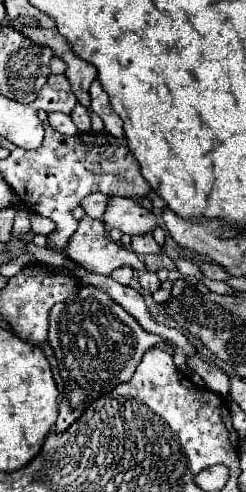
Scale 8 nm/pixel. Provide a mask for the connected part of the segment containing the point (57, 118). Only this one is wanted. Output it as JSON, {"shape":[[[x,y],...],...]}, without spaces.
{"shape":[[[51,113],[51,115],[49,115],[49,123],[51,123],[55,129],[59,129],[59,133],[65,133],[65,135],[75,135],[75,133],[79,133],[77,127],[75,127],[75,123],[71,121],[71,117],[65,115],[65,113]]]}

